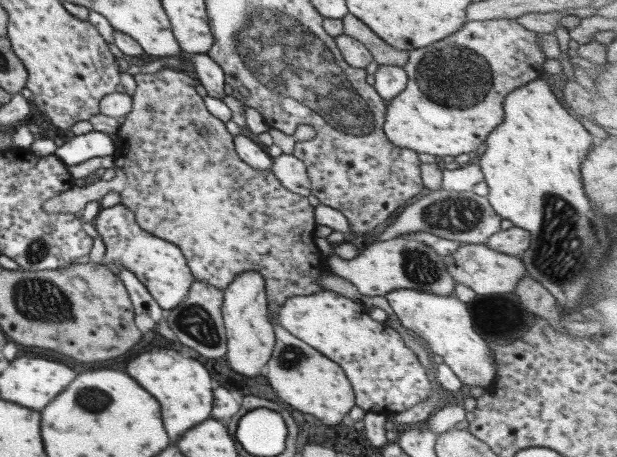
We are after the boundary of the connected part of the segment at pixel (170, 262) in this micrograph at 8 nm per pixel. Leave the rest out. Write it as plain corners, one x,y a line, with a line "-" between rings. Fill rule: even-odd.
123,203
100,208
92,225
105,245
103,266
105,263
114,263
116,267
124,267
132,272
162,309
171,310
186,298
194,279
186,266
185,257
182,257
183,253
173,243
144,231
136,223
135,215

